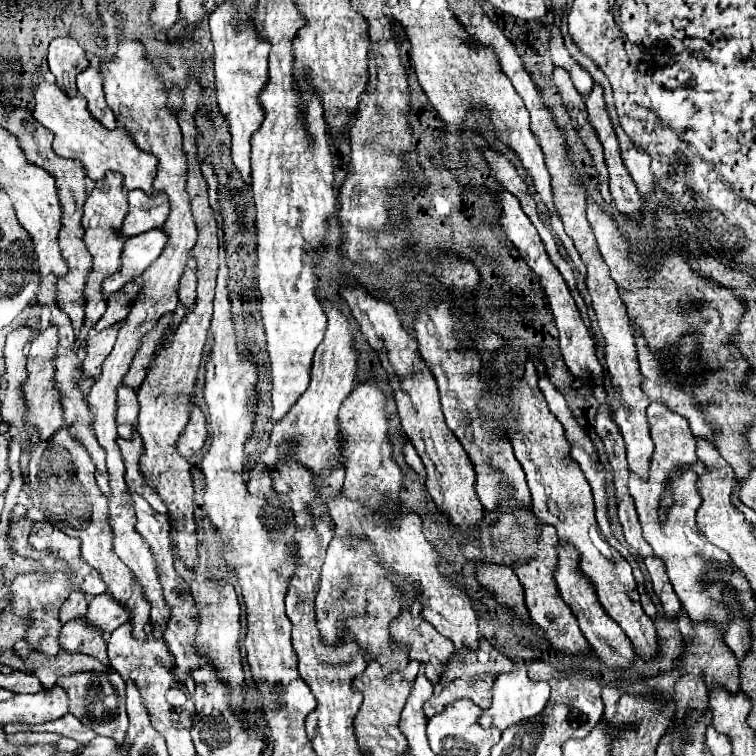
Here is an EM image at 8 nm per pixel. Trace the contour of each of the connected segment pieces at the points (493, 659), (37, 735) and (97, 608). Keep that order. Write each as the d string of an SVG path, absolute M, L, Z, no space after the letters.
M480 638L478 648L456 648L454 654L450 656L450 666L444 668L440 680L434 684L434 694L430 700L424 704L424 714L426 718L434 716L436 712L442 712L444 706L452 704L458 698L470 698L474 700L480 708L490 706L490 686L496 674L500 672L510 672L512 670L512 660L502 656L486 638Z
M22 732L22 734L12 734L8 736L8 742L12 744L48 744L48 742L58 742L62 736L50 734L50 732Z
M108 594L94 596L94 600L88 606L88 622L98 626L104 634L110 634L114 628L124 624L130 618L130 612L124 610L124 604L118 600L112 600Z

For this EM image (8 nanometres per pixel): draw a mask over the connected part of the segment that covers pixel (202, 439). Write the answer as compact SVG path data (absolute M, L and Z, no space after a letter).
M194 408L192 416L190 416L190 422L188 422L188 428L180 436L180 442L178 442L176 450L184 458L192 458L192 454L196 454L196 452L202 450L202 446L206 444L206 438L208 438L206 416L202 414L200 408Z

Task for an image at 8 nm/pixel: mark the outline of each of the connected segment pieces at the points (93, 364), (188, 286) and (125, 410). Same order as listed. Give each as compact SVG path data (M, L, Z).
M118 322L102 332L98 330L90 330L88 332L88 346L86 346L86 358L82 362L84 366L84 372L88 376L100 376L100 368L102 368L102 360L108 358L108 352L112 352L114 348L114 342L116 342L116 332L120 330L120 324L124 322Z
M194 260L188 262L186 272L182 274L178 296L184 308L192 308L192 304L196 302L196 262Z
M120 386L118 388L118 436L132 438L132 428L138 420L138 398L132 388Z

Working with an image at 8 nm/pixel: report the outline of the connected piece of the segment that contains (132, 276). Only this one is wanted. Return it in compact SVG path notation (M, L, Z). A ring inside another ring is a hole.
M152 228L152 232L128 238L122 250L120 274L108 276L102 282L102 292L110 294L122 290L128 282L134 282L160 256L164 244L168 244L168 234L162 228Z

